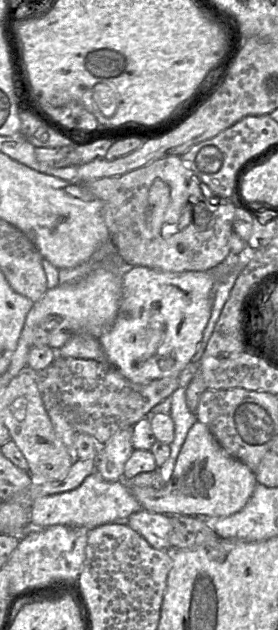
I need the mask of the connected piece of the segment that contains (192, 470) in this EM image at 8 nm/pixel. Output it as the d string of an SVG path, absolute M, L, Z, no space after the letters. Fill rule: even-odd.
M197 421L190 428L172 476L163 488L133 484L128 484L128 487L144 510L165 515L219 518L242 510L250 500L257 483L255 474L226 452L208 427Z

